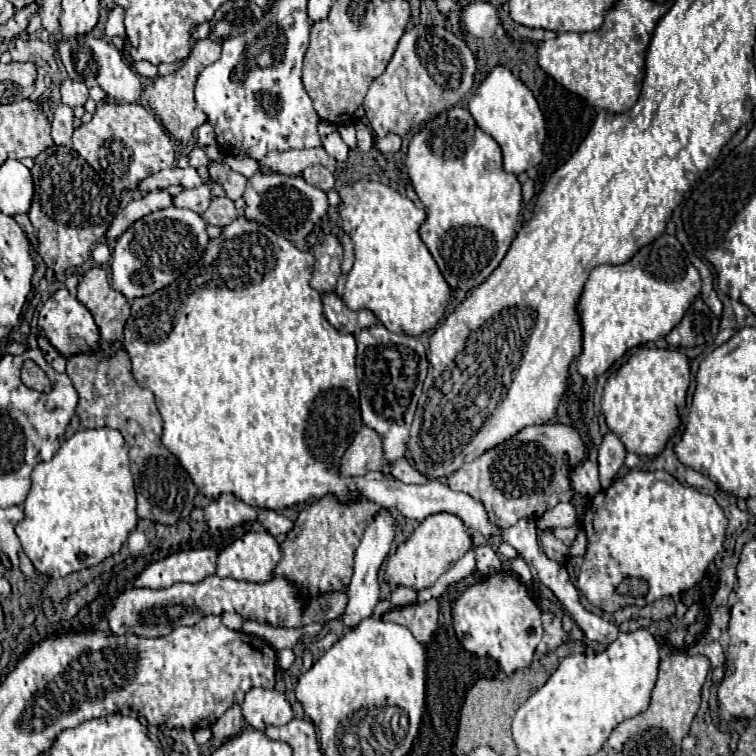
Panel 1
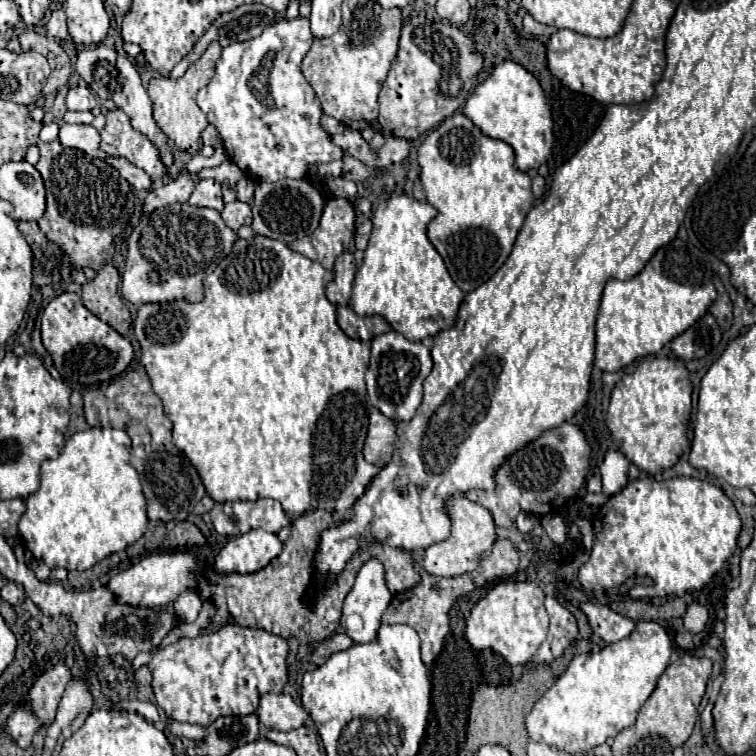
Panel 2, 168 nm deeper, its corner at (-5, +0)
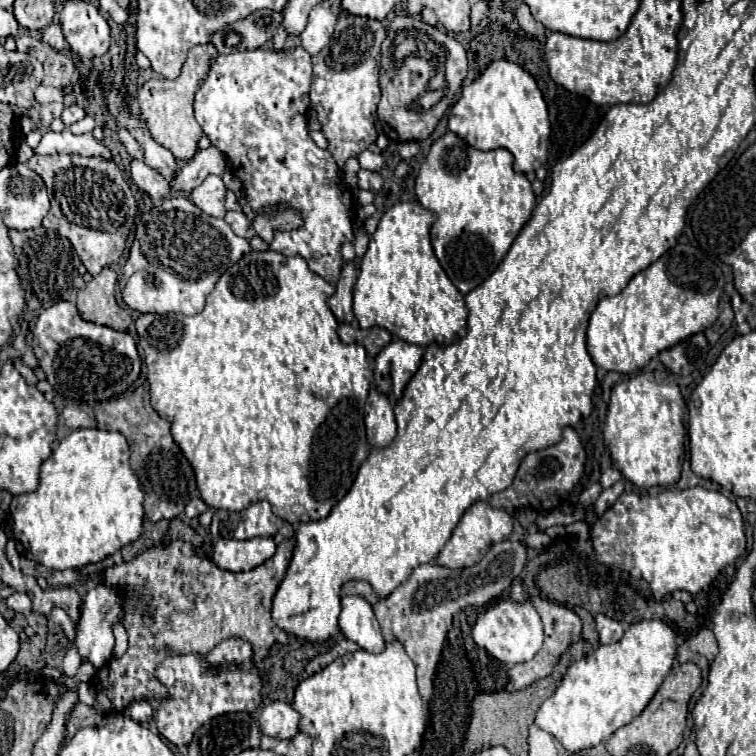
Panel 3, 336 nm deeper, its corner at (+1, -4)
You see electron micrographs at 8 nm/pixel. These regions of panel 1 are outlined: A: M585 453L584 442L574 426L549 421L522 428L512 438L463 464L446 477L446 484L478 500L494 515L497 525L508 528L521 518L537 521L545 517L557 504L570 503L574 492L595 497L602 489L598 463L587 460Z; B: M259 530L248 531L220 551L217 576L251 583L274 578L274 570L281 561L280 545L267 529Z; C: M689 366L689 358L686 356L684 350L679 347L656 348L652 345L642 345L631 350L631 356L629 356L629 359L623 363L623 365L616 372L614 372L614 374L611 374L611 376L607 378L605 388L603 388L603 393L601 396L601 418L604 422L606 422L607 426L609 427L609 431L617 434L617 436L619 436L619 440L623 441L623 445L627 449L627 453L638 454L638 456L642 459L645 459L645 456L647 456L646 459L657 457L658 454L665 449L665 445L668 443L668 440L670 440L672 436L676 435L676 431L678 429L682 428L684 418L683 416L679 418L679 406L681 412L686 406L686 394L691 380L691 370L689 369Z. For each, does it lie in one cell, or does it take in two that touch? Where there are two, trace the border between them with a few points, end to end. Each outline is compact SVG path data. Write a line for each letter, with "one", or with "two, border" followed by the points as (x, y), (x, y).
A: two, border (585, 459), (569, 473), (571, 488), (574, 491)
B: one
C: one

